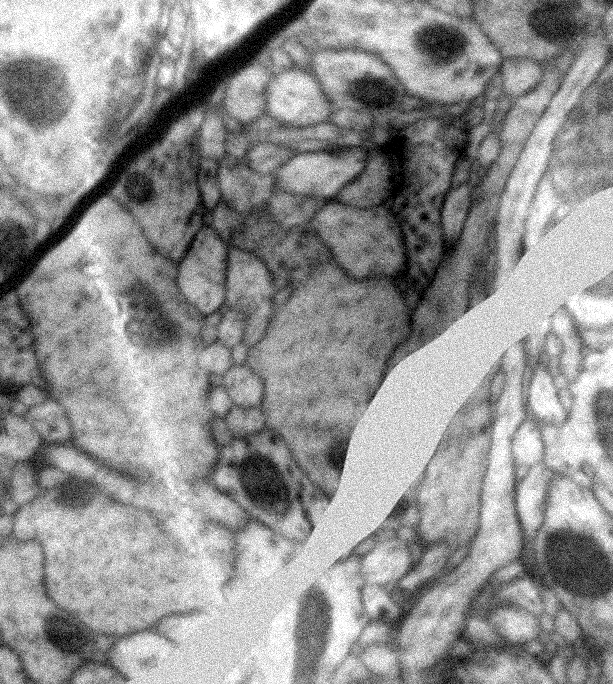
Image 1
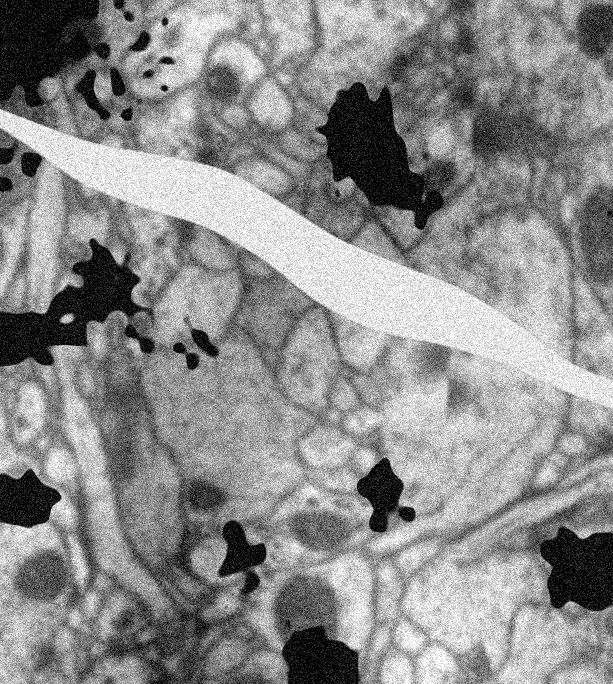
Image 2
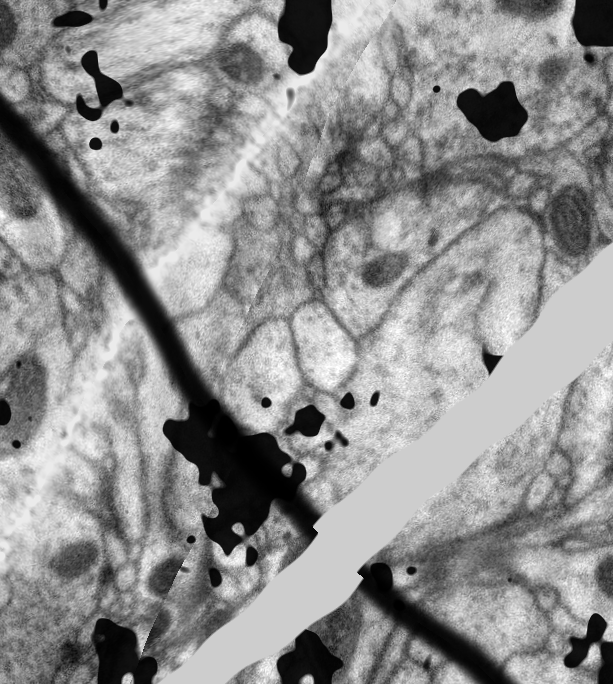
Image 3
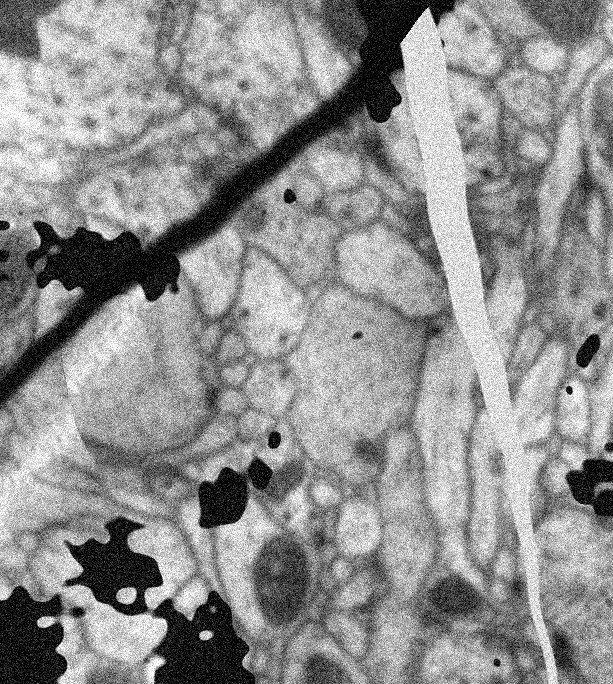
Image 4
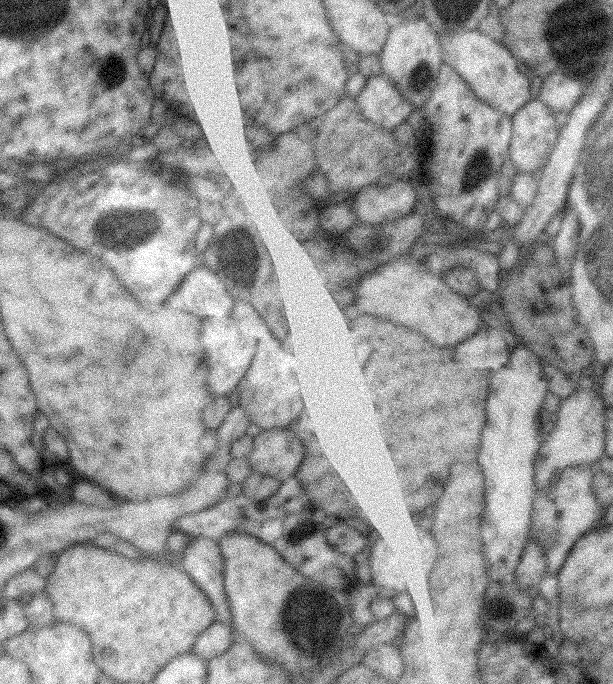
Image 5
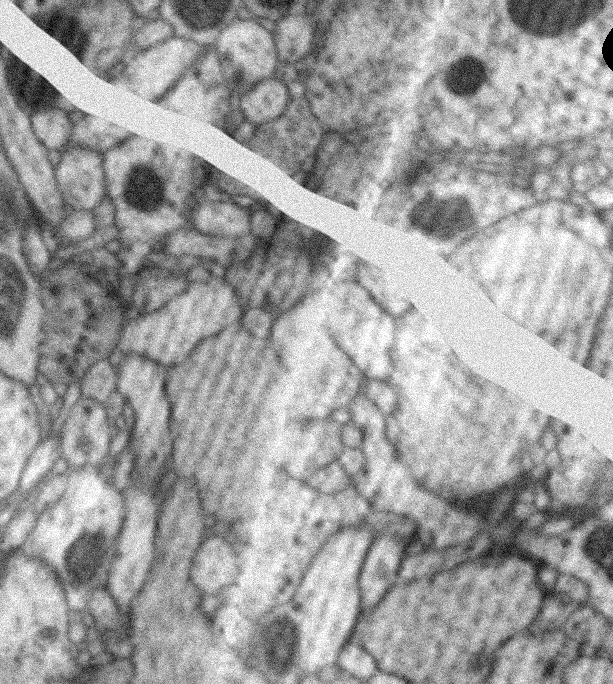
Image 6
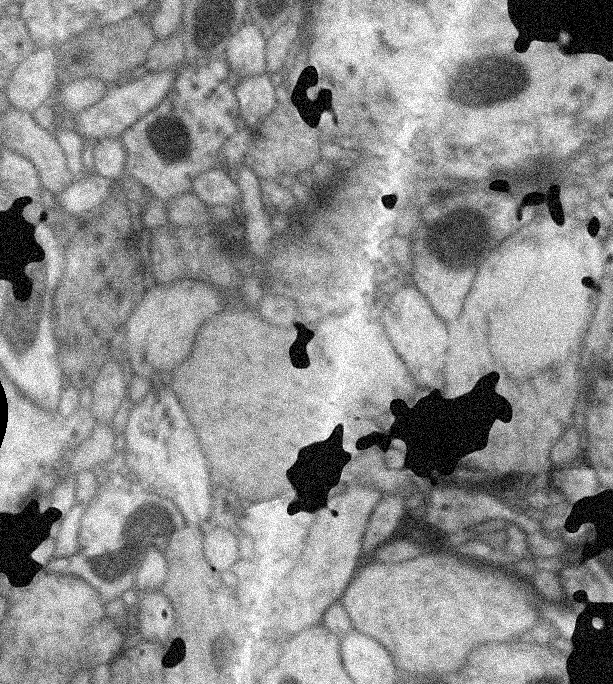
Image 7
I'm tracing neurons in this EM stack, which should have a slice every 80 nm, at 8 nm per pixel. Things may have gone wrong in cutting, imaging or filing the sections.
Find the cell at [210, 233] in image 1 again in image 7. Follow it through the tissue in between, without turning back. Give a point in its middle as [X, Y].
[420, 337]

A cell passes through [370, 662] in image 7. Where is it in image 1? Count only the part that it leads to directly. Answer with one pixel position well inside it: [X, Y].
[148, 661]

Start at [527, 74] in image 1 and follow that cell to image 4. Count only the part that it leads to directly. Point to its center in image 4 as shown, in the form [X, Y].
[543, 55]

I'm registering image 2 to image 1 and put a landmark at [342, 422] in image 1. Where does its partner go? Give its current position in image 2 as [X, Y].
[202, 468]

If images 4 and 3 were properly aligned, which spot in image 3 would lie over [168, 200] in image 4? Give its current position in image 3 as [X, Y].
[406, 232]

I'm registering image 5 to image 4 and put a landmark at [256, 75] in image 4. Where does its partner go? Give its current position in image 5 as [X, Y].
[268, 42]

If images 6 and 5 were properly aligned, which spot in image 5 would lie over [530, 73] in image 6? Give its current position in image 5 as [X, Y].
[42, 81]

